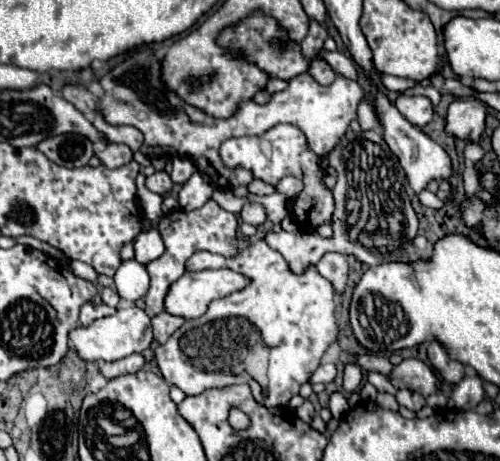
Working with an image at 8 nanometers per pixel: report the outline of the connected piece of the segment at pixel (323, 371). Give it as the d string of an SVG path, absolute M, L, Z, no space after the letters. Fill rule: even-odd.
M326 363L326 365L320 365L316 371L314 371L314 375L310 377L310 383L332 383L334 381L334 377L336 377L336 365L334 363Z

